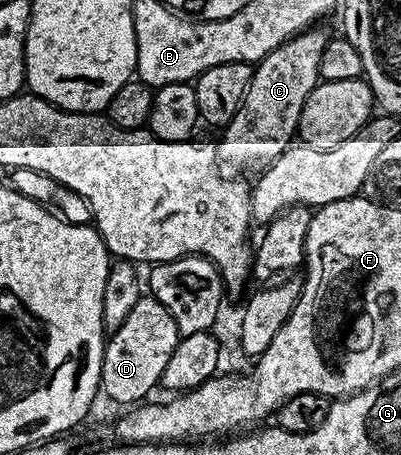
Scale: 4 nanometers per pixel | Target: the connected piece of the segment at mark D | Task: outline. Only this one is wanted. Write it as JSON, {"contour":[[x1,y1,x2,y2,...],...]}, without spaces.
{"contour":[[142,295,139,303,131,310,131,315,123,322,123,327,108,338,101,364,101,389,117,405,129,407,141,403,153,388,161,385,163,367,167,367,167,359,171,359,171,351,175,351,178,339,175,319,156,301,152,295]]}

